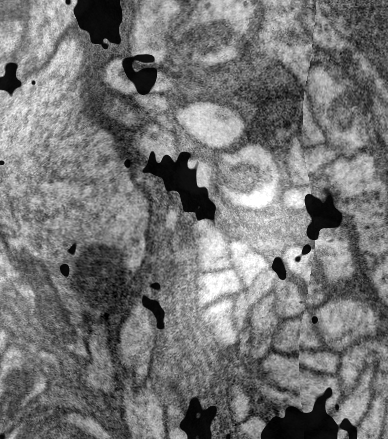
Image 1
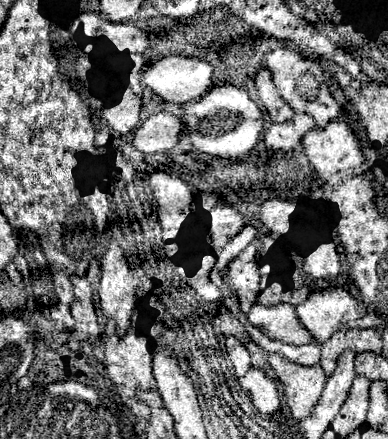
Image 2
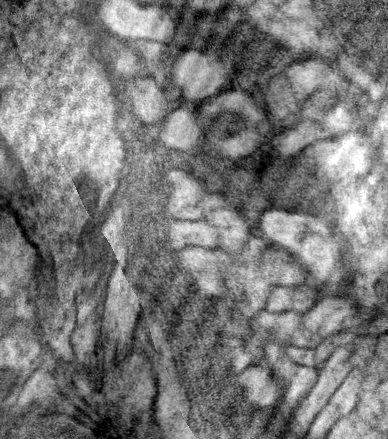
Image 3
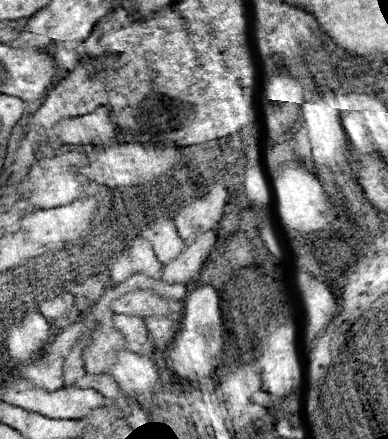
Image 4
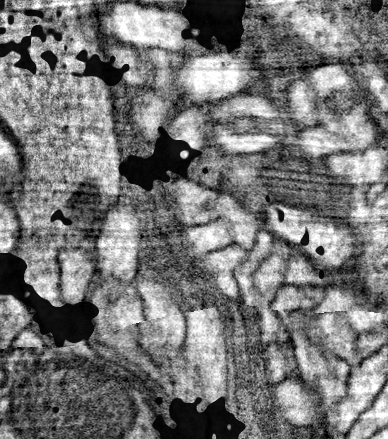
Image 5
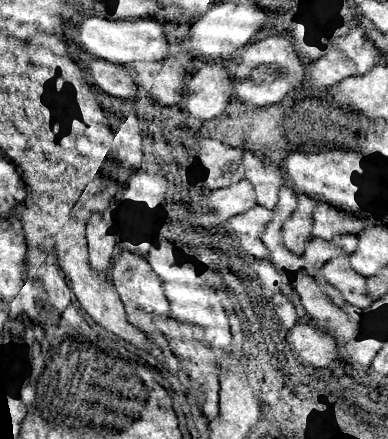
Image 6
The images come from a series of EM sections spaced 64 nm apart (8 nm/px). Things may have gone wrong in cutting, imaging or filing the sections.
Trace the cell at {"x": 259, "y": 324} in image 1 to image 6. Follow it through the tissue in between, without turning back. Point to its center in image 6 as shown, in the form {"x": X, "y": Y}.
{"x": 299, "y": 232}

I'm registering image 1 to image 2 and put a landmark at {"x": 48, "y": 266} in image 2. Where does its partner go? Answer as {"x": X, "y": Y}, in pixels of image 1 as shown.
{"x": 59, "y": 298}

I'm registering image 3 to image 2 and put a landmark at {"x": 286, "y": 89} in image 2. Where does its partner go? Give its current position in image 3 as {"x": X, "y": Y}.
{"x": 296, "y": 102}

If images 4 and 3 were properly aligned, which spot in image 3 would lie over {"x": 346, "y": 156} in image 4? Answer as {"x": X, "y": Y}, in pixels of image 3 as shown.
{"x": 176, "y": 11}

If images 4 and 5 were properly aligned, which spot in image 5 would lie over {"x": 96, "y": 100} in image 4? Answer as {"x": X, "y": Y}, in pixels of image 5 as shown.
{"x": 50, "y": 261}

